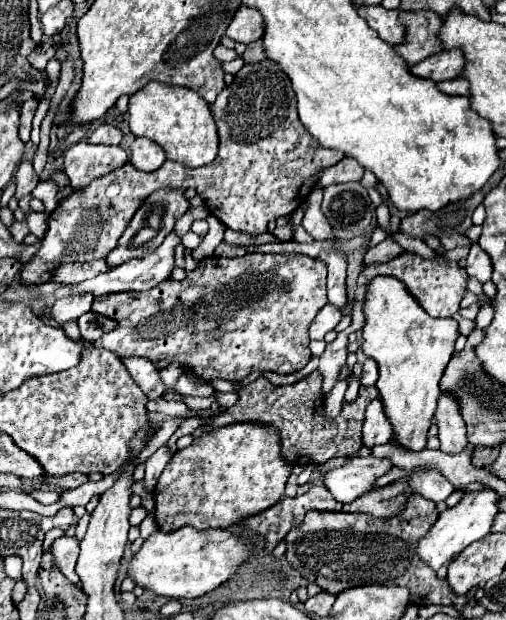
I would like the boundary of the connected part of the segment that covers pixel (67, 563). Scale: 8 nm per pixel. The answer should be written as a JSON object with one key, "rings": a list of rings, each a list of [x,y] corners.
{"rings":[[[62,536],[53,542],[51,548],[57,568],[73,584],[77,584],[79,578],[75,574],[75,562],[77,562],[77,556],[79,556],[79,540],[75,536]]]}

